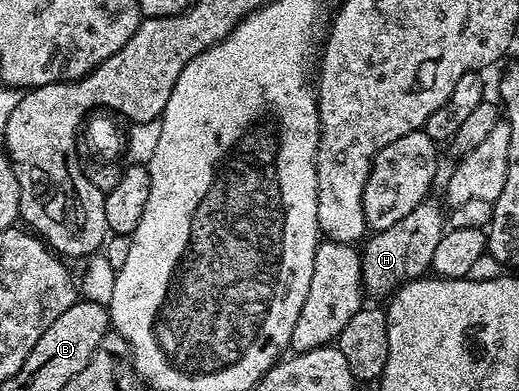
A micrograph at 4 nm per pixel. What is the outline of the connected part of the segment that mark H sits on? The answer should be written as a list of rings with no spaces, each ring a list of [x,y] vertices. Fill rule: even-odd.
[[[433,197],[423,199],[419,207],[412,209],[412,213],[404,217],[404,221],[396,221],[396,225],[388,225],[388,229],[373,232],[361,244],[360,283],[369,294],[371,291],[374,295],[389,296],[403,283],[427,274],[432,253],[436,251],[436,245],[440,243],[448,227],[443,204],[439,203]]]

